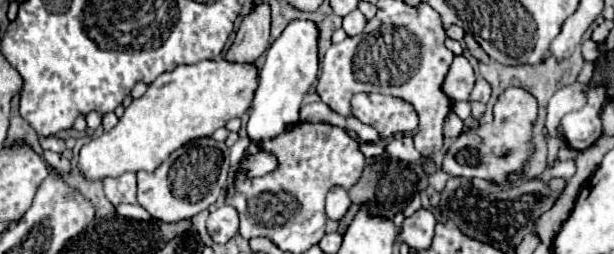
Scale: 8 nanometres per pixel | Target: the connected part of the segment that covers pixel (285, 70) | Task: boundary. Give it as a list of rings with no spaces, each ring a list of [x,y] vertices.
[[[292,19],[282,35],[270,45],[266,63],[260,69],[260,85],[256,89],[248,121],[248,135],[252,141],[280,135],[298,123],[300,103],[318,75],[318,35],[314,21]]]

